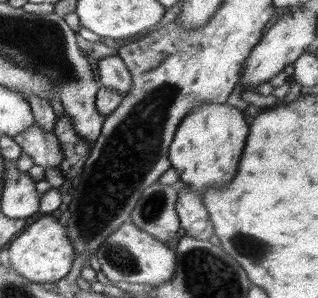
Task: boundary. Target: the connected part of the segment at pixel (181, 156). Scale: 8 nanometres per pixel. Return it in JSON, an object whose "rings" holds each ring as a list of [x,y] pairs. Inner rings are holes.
{"rings":[[[228,103],[200,104],[176,128],[169,146],[171,166],[178,173],[181,182],[200,194],[206,188],[228,186],[236,176],[248,132],[248,123],[240,109]]]}

